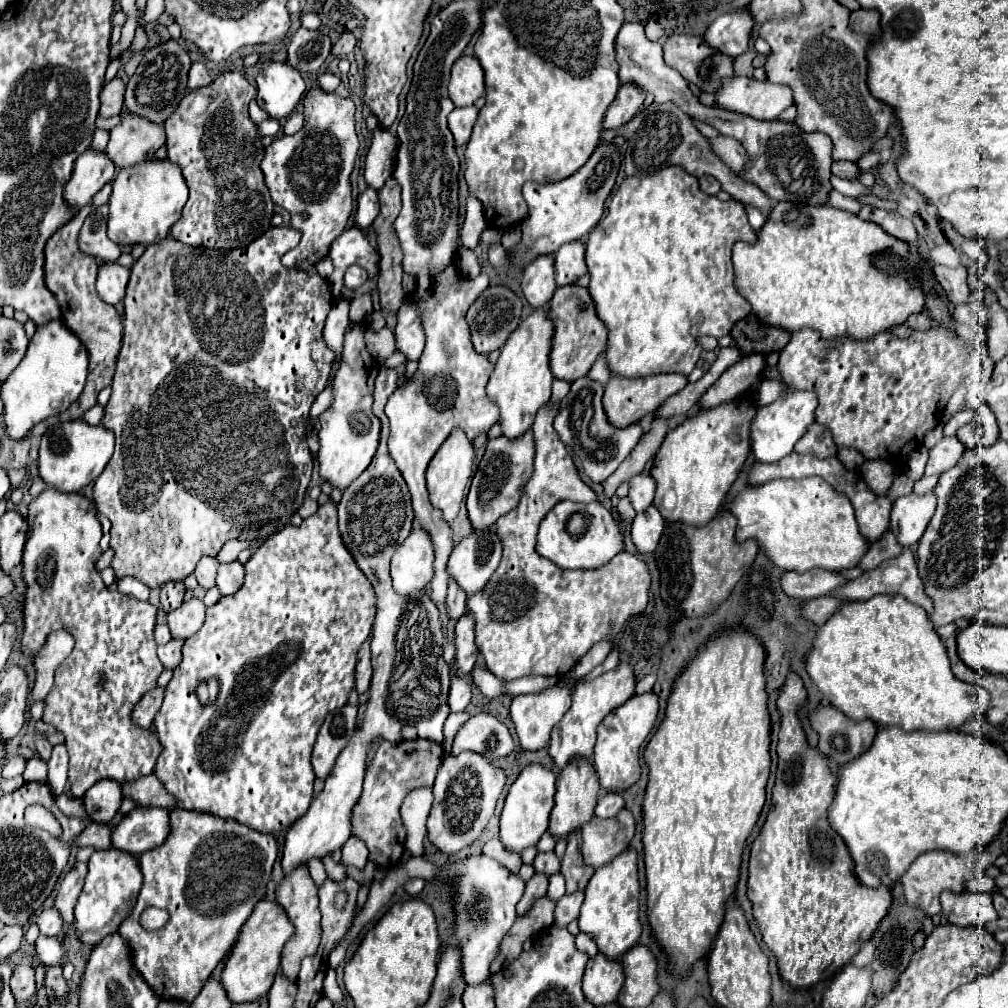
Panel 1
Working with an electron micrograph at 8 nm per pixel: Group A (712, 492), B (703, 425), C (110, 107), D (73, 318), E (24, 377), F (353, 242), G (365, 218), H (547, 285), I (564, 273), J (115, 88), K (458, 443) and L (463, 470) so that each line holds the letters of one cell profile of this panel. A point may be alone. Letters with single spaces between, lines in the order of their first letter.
A B
C J
D
E
F
G
H
I
K L

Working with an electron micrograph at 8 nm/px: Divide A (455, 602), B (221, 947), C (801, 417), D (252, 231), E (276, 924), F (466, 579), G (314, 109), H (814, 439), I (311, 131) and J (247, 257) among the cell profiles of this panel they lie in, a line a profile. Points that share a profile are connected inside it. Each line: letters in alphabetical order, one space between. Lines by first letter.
A
B
C
D
E
F
G I
H
J

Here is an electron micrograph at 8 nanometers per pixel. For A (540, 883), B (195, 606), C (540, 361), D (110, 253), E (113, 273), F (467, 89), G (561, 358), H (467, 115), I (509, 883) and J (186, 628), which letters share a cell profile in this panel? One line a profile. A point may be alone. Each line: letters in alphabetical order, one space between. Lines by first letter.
A
B J
C
D
E
F
G
H
I

